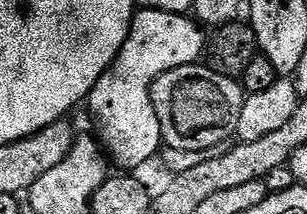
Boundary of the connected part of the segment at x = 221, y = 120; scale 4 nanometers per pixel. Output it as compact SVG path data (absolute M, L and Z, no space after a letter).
M208 63L167 70L153 83L153 105L155 114L159 114L164 147L191 151L207 150L207 146L221 148L236 137L246 99L244 87L234 77L223 75Z

